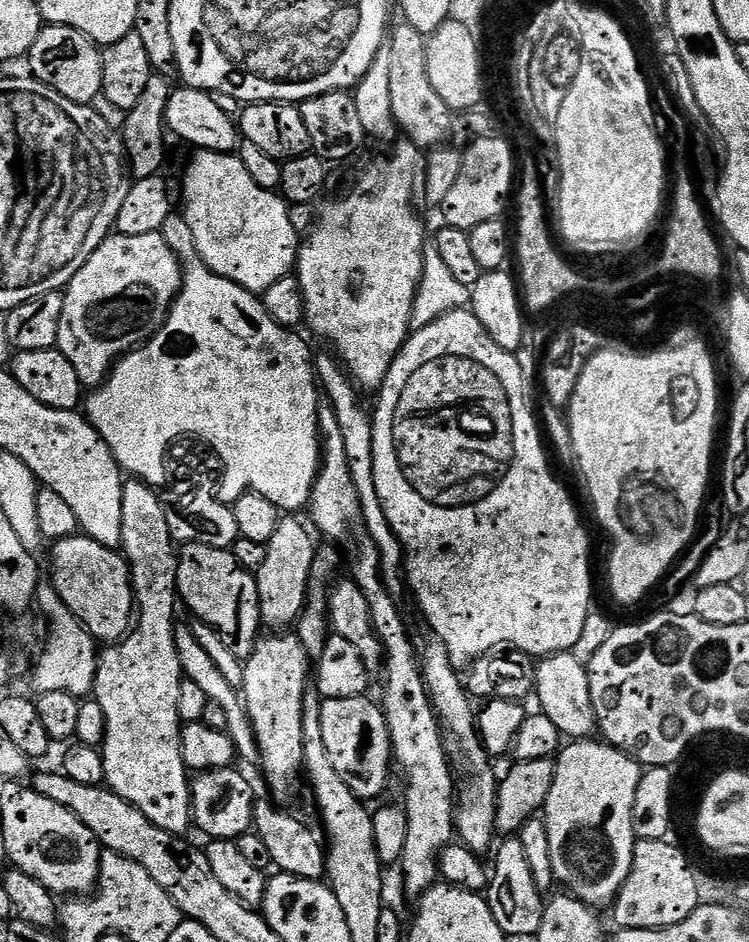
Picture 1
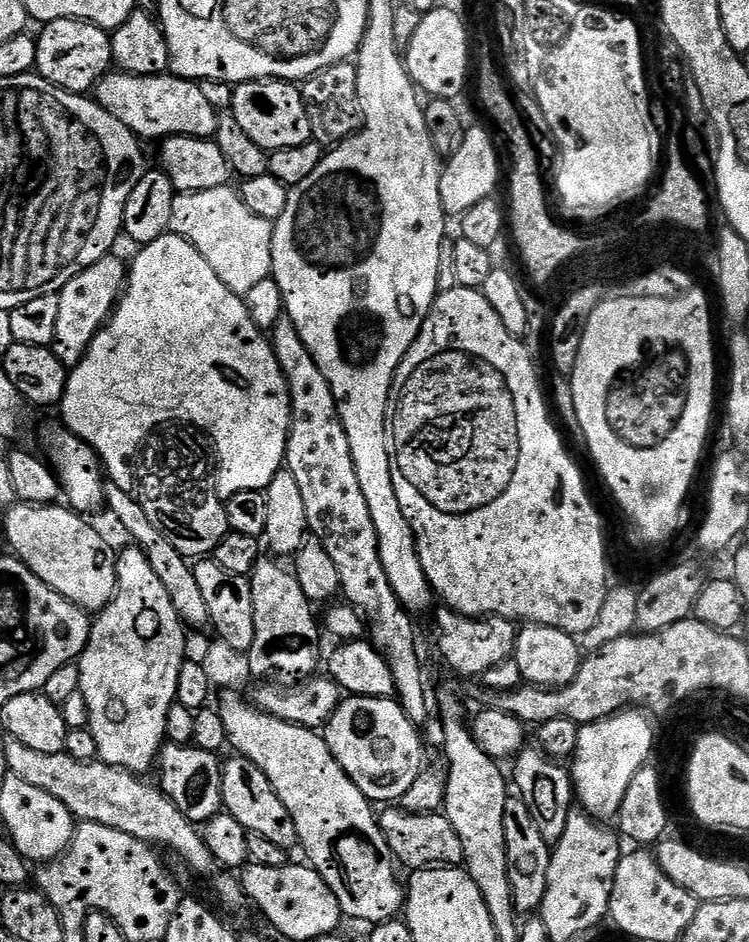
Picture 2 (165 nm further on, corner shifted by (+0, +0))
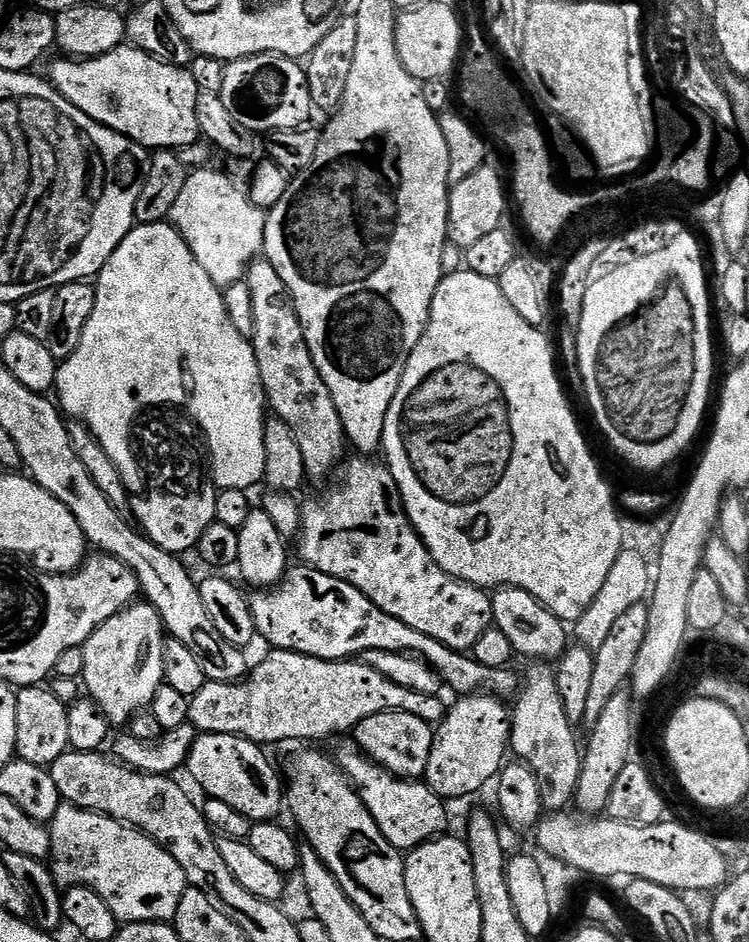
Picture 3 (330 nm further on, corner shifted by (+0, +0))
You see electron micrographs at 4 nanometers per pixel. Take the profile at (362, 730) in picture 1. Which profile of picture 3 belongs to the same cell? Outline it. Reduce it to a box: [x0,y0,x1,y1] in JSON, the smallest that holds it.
[354,712,433,780]

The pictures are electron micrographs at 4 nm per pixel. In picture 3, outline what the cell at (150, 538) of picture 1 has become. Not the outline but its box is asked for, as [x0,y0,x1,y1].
[82,602,164,725]

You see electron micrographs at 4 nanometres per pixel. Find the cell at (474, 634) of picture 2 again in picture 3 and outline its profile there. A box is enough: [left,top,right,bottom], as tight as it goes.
[300,458,492,653]

